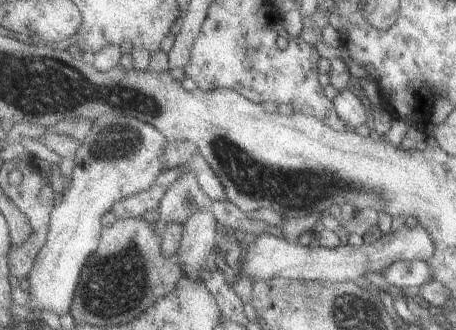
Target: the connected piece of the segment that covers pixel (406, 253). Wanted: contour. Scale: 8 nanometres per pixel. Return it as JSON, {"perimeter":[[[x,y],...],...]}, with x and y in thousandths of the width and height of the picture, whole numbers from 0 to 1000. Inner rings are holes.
{"perimeter":[[[923,679],[906,691],[882,691],[840,709],[820,736],[796,736],[792,745],[743,739],[737,748],[689,748],[632,733],[603,700],[566,715],[539,745],[535,788],[526,800],[526,836],[542,836],[555,852],[590,852],[603,839],[647,848],[715,848],[730,855],[776,852],[798,842],[809,821],[836,827],[864,794],[939,791],[954,764],[952,724],[945,706]]]}

